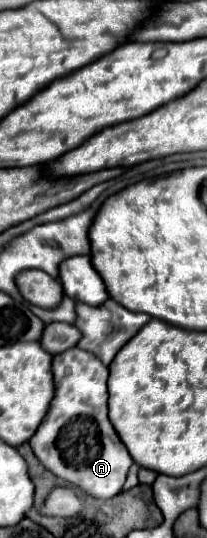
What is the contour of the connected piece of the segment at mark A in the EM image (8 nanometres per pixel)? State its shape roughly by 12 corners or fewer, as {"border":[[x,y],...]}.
{"border":[[73,347],[29,443],[53,475],[117,497],[133,459],[107,417],[109,369]]}

